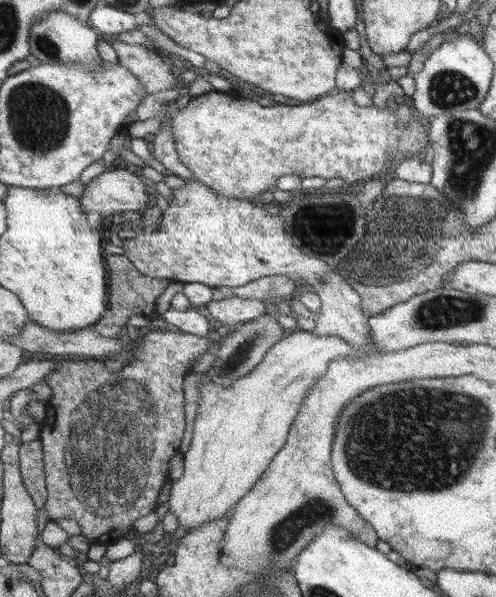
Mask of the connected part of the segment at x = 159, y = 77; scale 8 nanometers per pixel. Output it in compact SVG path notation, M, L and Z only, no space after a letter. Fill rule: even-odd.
M119 38L110 39L111 45L117 50L119 54L119 63L129 68L137 77L144 88L146 88L146 94L154 95L157 92L168 89L179 89L181 87L172 68L162 60L162 53L158 52L154 48L150 48L148 45L143 44L128 44L122 42Z

